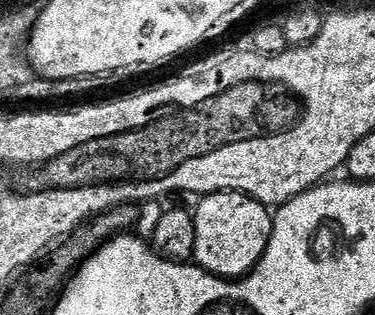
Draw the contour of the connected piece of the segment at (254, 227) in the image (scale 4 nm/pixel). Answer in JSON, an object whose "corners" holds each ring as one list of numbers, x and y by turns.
{"corners":[[212,192,210,196,198,201,199,209,194,209,197,242,195,243,194,263,223,280,238,280,240,276,248,276,261,262,265,254,265,246,269,246,273,212,268,205,257,202,252,196,240,192]]}

